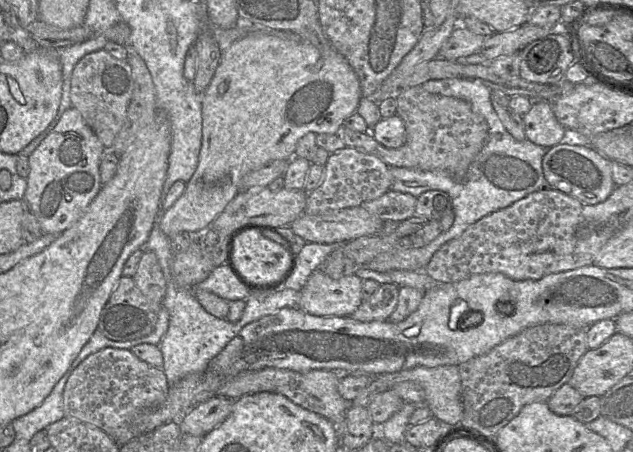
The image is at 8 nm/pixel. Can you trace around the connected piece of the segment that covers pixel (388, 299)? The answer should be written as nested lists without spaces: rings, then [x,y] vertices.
[[[394,283],[380,284],[378,289],[351,314],[360,322],[387,321],[398,302],[399,286]]]

